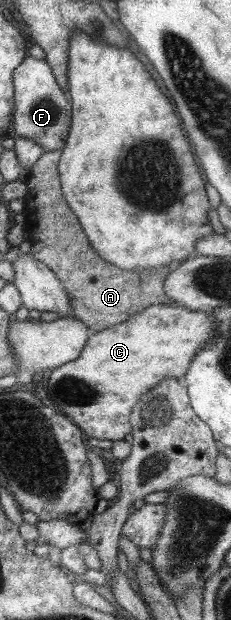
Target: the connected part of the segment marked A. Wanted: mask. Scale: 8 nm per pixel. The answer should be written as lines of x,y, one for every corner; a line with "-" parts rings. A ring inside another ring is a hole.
60,149
44,151
23,179
28,189
23,197
26,238
30,242
28,256
43,262
56,274
73,304
73,317
87,326
90,336
129,320
133,314
149,306
165,304
168,297
163,291
163,282
168,276
170,266
135,272
119,269
97,255
62,195
57,171
61,152

